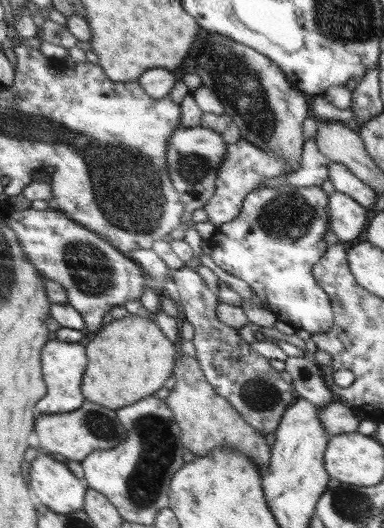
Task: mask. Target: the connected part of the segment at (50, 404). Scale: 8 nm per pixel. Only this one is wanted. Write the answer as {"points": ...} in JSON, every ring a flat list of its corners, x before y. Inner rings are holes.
{"points":[[51,337,41,349,40,360,46,394,43,399,35,403,35,419,39,415,71,412,78,409,85,401,81,386,88,363,86,347,77,342,61,341]]}

